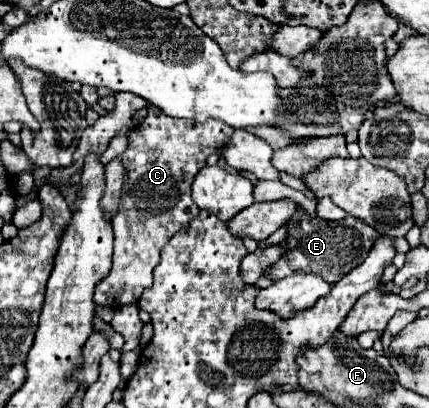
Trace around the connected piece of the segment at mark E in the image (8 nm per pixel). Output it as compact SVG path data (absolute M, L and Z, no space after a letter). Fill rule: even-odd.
M305 214L303 220L295 226L289 228L289 236L283 242L287 252L279 258L277 264L273 264L267 274L273 280L285 278L291 272L313 272L319 274L325 282L335 284L339 282L349 270L353 270L355 266L359 266L367 252L371 250L373 242L381 238L371 226L367 226L365 222L357 220L357 218L343 218L339 222L329 222L329 220L321 220L317 216L309 216ZM363 240L365 240L365 248L363 248Z

